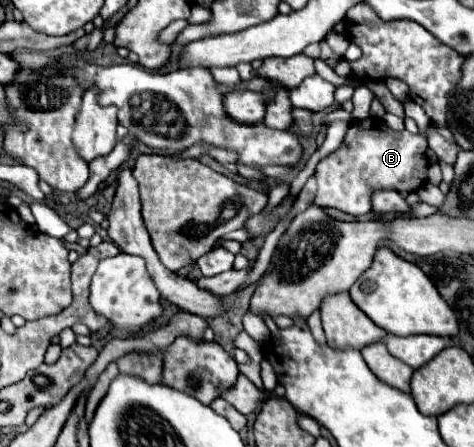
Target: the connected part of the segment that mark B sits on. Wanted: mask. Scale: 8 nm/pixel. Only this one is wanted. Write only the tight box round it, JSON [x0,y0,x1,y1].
[314,117,430,215]

